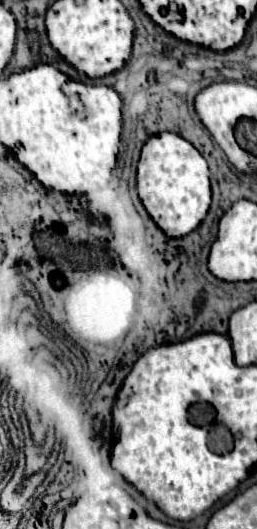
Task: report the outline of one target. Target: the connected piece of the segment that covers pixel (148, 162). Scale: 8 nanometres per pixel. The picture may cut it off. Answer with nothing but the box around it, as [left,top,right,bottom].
[138,133,211,237]

